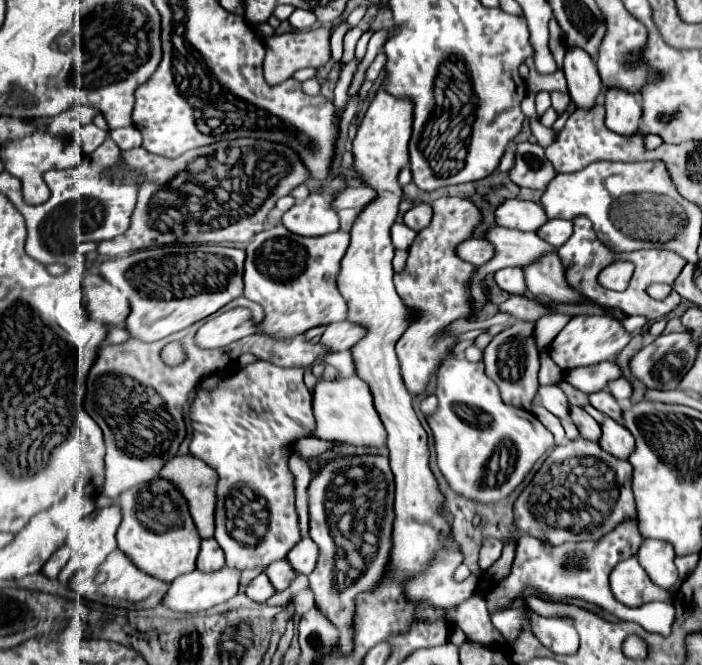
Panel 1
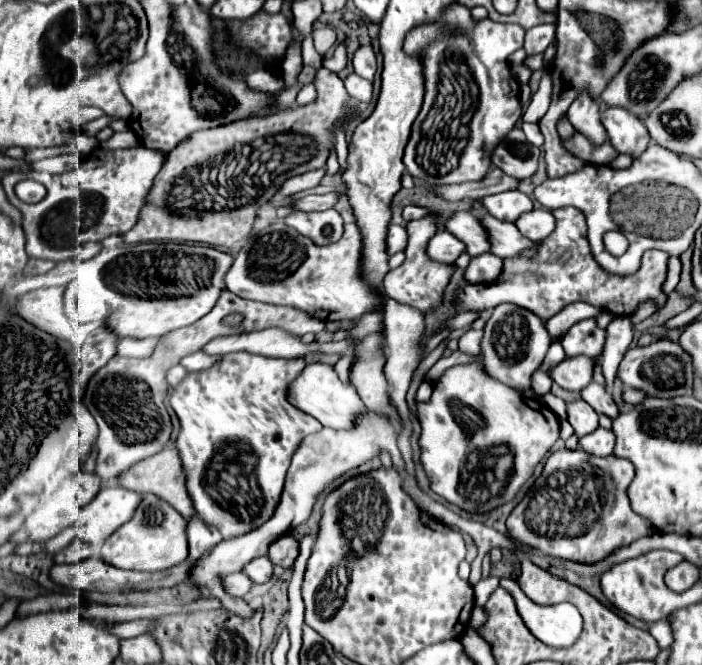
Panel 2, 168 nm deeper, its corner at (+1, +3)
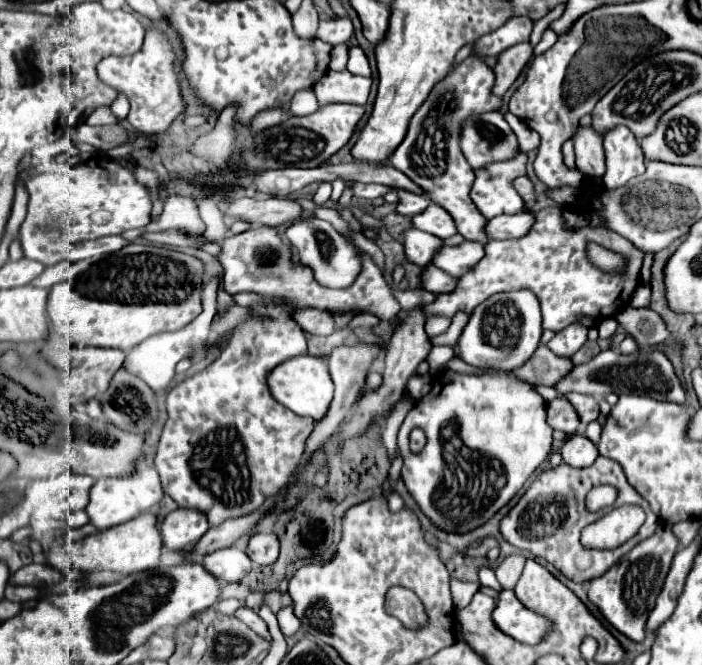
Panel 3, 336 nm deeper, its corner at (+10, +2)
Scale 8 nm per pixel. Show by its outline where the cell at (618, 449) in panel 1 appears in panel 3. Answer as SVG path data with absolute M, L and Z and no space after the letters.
M571 435L561 447L563 463L571 467L589 467L597 457L597 447L585 435Z

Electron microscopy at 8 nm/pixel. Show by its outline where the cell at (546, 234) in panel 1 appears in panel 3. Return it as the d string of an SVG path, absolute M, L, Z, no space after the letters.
M521 211L515 215L497 215L489 221L489 237L491 239L519 239L531 231L535 225L535 215L529 211Z

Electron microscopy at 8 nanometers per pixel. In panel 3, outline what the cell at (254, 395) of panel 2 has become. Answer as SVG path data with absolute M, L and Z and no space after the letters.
M271 305L271 307L253 307L255 315L267 315L269 319L267 321L247 321L243 325L239 325L229 341L229 345L223 349L223 353L213 361L209 363L203 371L195 373L193 377L187 377L183 381L179 381L169 393L167 393L167 413L169 413L169 419L165 423L165 429L161 433L161 439L157 443L157 455L155 455L155 469L161 477L161 485L163 485L163 491L177 503L179 509L197 509L201 513L207 515L207 521L211 527L219 527L221 523L225 523L227 519L235 519L235 517L245 517L245 515L251 515L253 511L257 511L267 497L275 495L277 491L281 491L281 487L291 479L293 475L293 467L299 465L303 453L305 453L305 445L307 445L307 439L311 437L313 433L313 419L309 417L299 417L299 415L293 415L293 411L289 411L287 407L281 407L281 403L277 403L273 397L271 397L271 391L269 391L269 385L267 385L267 377L269 373L281 365L283 361L289 361L293 357L299 357L299 355L305 355L307 353L307 341L305 341L305 335L301 331L301 327L297 325L297 321L279 305Z

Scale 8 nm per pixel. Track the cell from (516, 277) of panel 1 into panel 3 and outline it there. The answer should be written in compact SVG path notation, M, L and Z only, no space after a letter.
M463 241L457 247L447 247L443 245L441 251L435 255L433 265L443 269L445 273L449 273L451 277L459 279L465 273L469 273L481 259L483 259L483 247L481 243L469 243Z

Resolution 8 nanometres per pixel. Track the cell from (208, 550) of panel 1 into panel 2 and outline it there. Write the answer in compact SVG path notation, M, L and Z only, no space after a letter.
M198 516L188 520L188 524L186 524L186 538L188 538L190 560L202 558L204 554L208 554L208 550L212 550L222 540L218 530L214 530L214 526L202 522Z

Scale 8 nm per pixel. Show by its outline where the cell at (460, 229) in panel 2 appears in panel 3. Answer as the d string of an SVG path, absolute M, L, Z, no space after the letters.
M431 203L423 213L413 217L413 225L425 233L431 233L439 239L449 239L457 235L457 227L453 217L437 203Z

